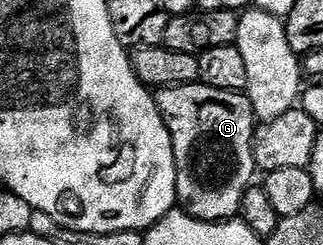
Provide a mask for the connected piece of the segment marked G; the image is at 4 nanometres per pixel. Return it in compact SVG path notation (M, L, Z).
M172 85L168 89L155 90L156 106L162 115L162 119L166 123L166 127L172 136L174 143L174 159L176 160L176 200L179 208L183 212L189 213L192 217L196 217L199 221L227 221L235 218L242 207L242 199L246 195L246 191L253 188L255 177L258 177L256 168L256 160L254 159L254 139L258 128L258 118L252 109L250 99L243 92L235 93L234 91L218 91L209 85Z

